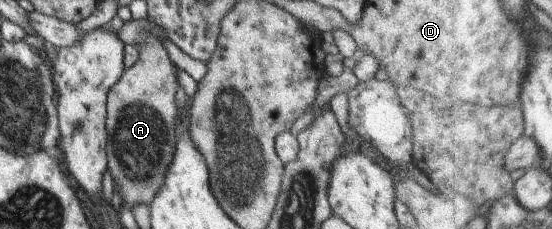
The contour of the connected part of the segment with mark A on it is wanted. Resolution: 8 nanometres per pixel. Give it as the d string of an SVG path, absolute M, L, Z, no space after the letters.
M148 18L130 19L123 22L115 32L126 46L134 46L137 49L138 57L130 67L124 69L118 81L107 91L105 105L106 169L110 171L113 185L118 186L121 201L125 201L131 210L136 202L146 202L148 205L153 200L154 194L162 183L165 171L170 165L174 153L175 119L178 111L174 94L178 86L173 63L162 45L167 35L159 25Z

